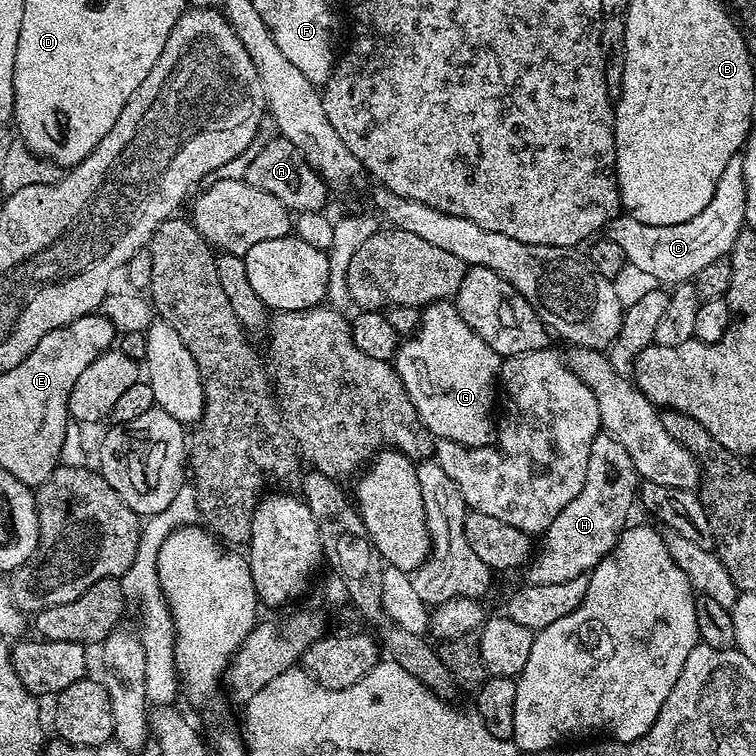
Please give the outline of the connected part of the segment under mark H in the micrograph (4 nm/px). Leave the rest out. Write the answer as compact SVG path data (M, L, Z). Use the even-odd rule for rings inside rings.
M601 430L594 442L590 442L590 459L586 461L586 482L582 482L582 491L542 533L544 545L541 548L539 545L534 559L527 565L527 583L548 586L553 582L570 582L570 578L588 576L598 566L598 562L602 562L602 558L609 556L624 529L629 527L628 515L632 512L632 503L637 503L641 483L639 474L634 470L634 462L630 462L630 454L626 454L622 442Z

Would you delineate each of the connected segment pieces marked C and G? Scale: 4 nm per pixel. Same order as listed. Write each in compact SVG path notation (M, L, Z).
M738 154L726 162L726 170L722 170L722 178L718 178L714 198L710 198L706 210L702 210L702 214L694 214L690 222L678 222L674 226L646 226L646 222L638 222L638 218L621 214L609 222L606 238L622 249L629 264L651 274L661 285L675 286L695 281L698 270L703 270L709 262L728 256L738 234L745 231L745 218L746 174L743 155Z
M437 300L421 311L418 330L397 348L394 367L433 437L472 448L491 445L494 440L492 395L498 392L501 359L462 322L455 303Z

